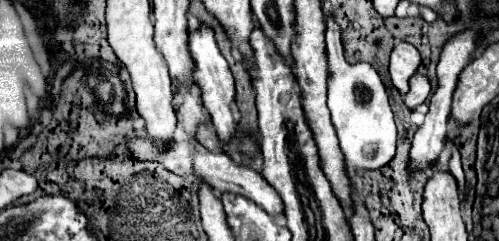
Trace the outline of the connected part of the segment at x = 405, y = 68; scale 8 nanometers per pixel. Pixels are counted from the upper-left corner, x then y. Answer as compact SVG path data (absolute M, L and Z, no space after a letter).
M396 42L390 56L390 78L400 94L408 92L408 78L418 70L422 58L420 52L408 42Z

